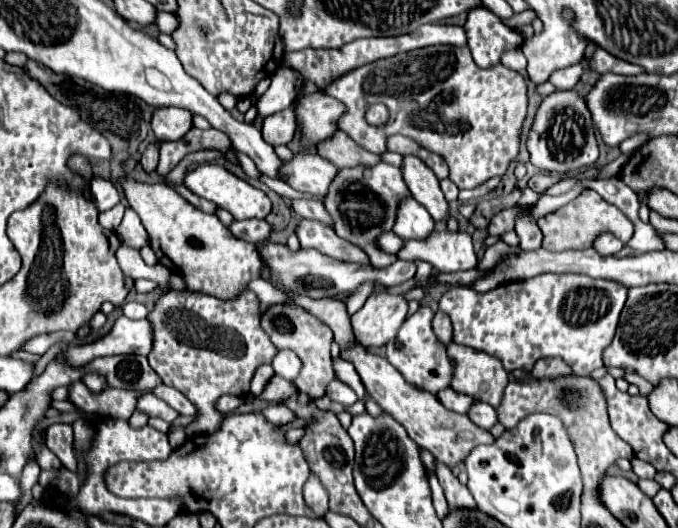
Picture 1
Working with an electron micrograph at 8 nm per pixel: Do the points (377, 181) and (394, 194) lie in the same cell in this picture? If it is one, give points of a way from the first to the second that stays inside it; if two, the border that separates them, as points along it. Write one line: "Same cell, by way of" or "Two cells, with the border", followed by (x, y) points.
Same cell, by way of (380, 190)

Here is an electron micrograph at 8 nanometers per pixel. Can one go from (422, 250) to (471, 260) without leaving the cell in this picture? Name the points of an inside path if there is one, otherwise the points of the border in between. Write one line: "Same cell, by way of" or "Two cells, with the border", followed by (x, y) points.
Same cell, by way of (466, 258)

